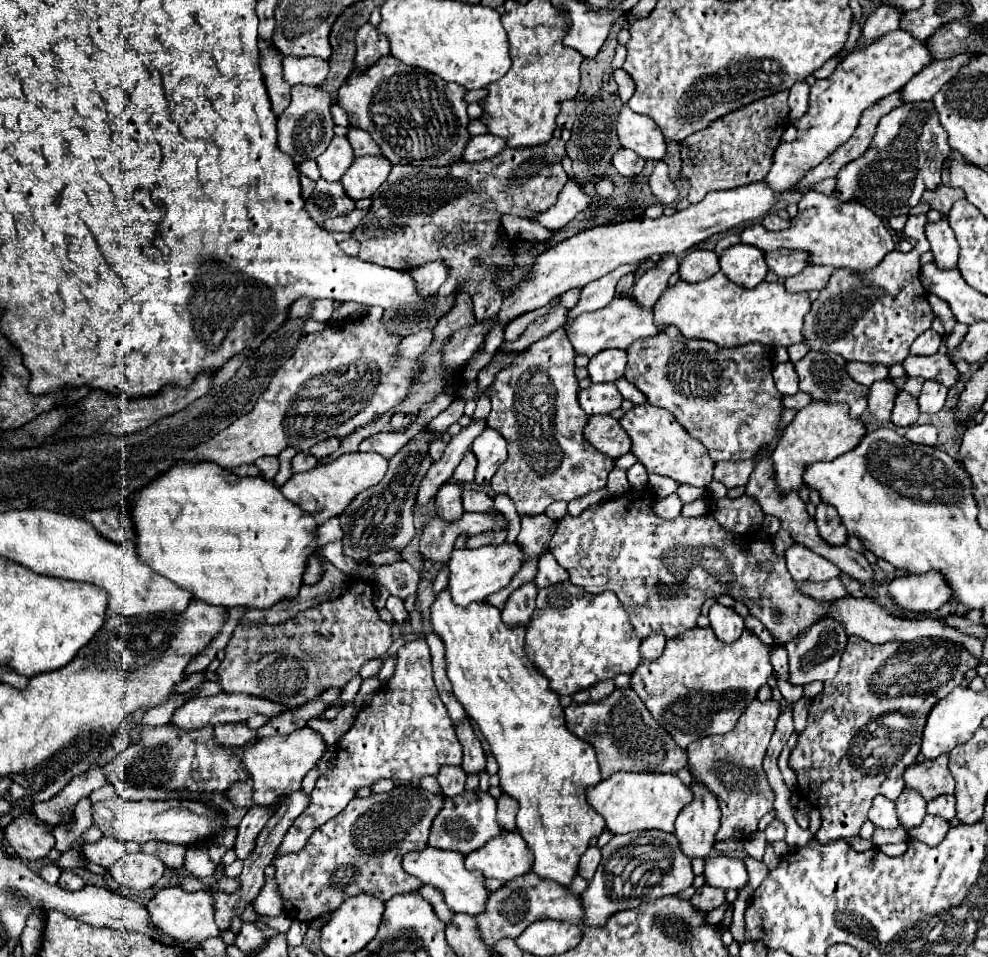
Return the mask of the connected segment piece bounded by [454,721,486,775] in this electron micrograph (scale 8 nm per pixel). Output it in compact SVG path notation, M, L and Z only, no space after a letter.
M462 721L462 723L456 725L454 729L456 729L458 741L460 741L462 749L464 749L462 769L464 769L466 773L478 775L480 771L486 769L486 755L484 755L484 749L482 749L480 741L476 739L476 735L474 735L474 731L472 731L470 721Z

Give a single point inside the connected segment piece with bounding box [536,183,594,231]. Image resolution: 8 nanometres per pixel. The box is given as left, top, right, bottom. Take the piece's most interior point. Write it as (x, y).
(572, 200)

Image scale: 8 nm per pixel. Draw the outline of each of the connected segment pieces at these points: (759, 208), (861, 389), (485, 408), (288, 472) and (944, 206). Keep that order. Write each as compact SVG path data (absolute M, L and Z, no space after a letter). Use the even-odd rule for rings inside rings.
M764 181L754 183L754 187L738 187L736 191L720 191L706 195L702 203L690 205L684 211L676 211L672 217L640 217L624 223L610 223L610 225L598 225L580 231L578 235L560 241L552 247L548 247L544 253L540 253L532 265L530 277L518 285L512 287L512 293L502 301L500 313L496 315L496 323L508 325L510 321L518 319L524 313L542 309L552 299L560 297L568 289L582 289L590 281L596 281L604 277L606 273L614 271L618 265L624 263L638 263L650 255L684 255L700 241L724 233L732 227L738 227L744 221L760 219L766 213L770 213L772 205L778 201L778 195L772 193L770 187L766 187Z
M810 351L802 361L796 363L796 371L800 377L800 391L806 391L814 397L814 401L830 401L830 403L848 403L850 405L850 415L860 417L864 409L868 407L868 387L856 383L846 371L844 371L844 359L840 355L832 353L816 353Z
M485 392L482 393L480 396L477 407L475 409L475 412L473 414L474 419L486 419L491 411L491 403L490 403L490 397Z
M288 449L288 451L282 451L280 455L278 455L278 459L280 459L280 471L276 473L276 477L274 477L274 485L276 487L282 487L282 483L286 483L294 473L292 473L292 457L296 455L296 451L292 451L292 449Z
M940 185L936 191L926 191L922 197L922 201L930 203L932 209L938 209L944 215L948 215L952 203L958 199L964 199L964 193L960 189L952 189L952 187L944 187L944 185Z

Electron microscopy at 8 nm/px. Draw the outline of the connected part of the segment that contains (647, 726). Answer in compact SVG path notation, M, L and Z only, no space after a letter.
M630 687L616 689L600 703L572 703L564 711L568 729L594 747L602 779L608 779L618 771L676 773L688 765L686 751L676 747L674 739L652 719L652 715L648 715L648 709L636 699L636 693Z

